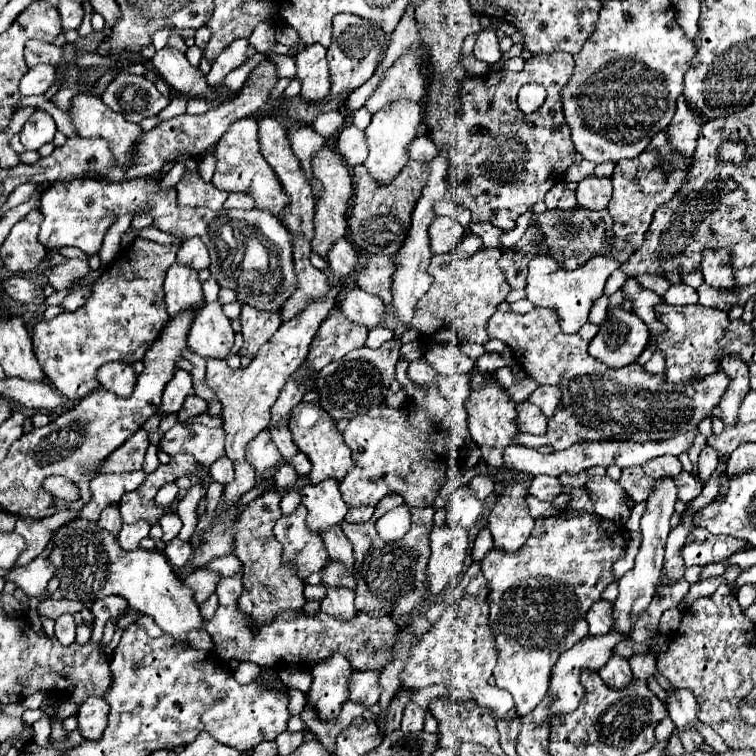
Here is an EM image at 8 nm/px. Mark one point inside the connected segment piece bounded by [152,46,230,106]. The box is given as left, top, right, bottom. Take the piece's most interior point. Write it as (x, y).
(172, 65)

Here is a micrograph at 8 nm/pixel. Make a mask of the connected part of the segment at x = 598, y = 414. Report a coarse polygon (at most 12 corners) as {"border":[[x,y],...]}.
{"border":[[548,308],[494,312],[490,338],[562,388],[546,436],[666,440],[696,428],[728,376],[668,384],[590,358],[598,326],[564,334]]}

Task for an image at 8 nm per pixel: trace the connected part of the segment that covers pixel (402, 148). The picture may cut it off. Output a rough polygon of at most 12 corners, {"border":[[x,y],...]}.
{"border":[[388,104],[364,130],[364,166],[388,184],[406,166],[422,104]]}

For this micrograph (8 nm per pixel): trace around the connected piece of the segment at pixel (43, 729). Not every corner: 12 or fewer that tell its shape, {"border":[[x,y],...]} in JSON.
{"border":[[50,714],[32,724],[34,742],[48,746]]}

